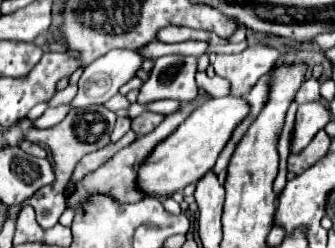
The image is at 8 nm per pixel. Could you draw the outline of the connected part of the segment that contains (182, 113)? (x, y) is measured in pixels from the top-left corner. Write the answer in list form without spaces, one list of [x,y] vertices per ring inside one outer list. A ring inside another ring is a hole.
[[[197,103],[181,105],[177,111],[173,111],[171,115],[167,115],[165,121],[155,131],[151,131],[149,135],[137,137],[131,145],[127,145],[125,149],[121,149],[113,159],[109,159],[105,165],[101,165],[95,173],[87,175],[79,183],[79,187],[77,187],[77,191],[75,191],[73,199],[71,199],[71,207],[75,209],[77,203],[81,201],[81,197],[87,197],[87,193],[109,193],[109,195],[113,195],[121,203],[135,203],[135,201],[143,199],[143,193],[139,193],[139,189],[135,189],[135,169],[139,169],[139,161],[143,161],[143,157],[147,157],[147,153],[151,153],[151,149],[155,149],[155,145],[159,145],[159,141],[163,141],[163,137],[169,137],[171,131],[175,131],[193,113],[195,107],[197,107]]]

